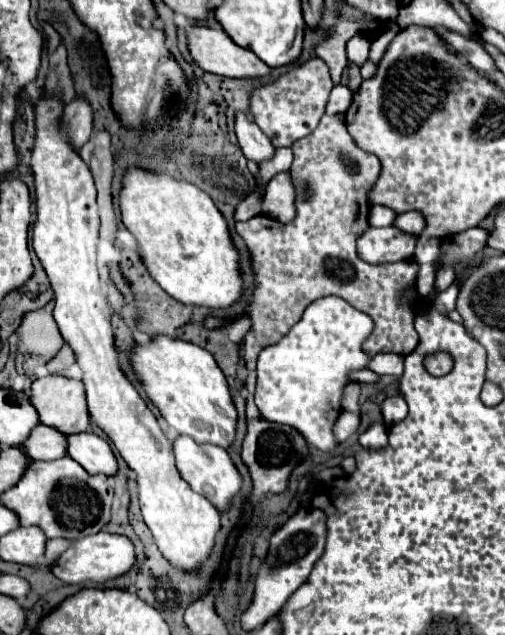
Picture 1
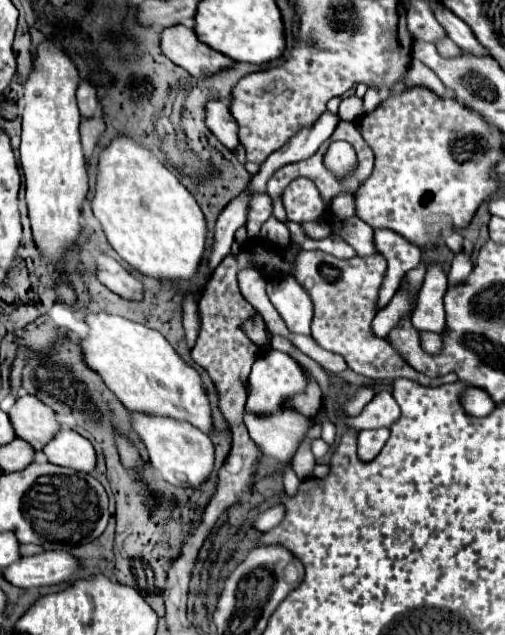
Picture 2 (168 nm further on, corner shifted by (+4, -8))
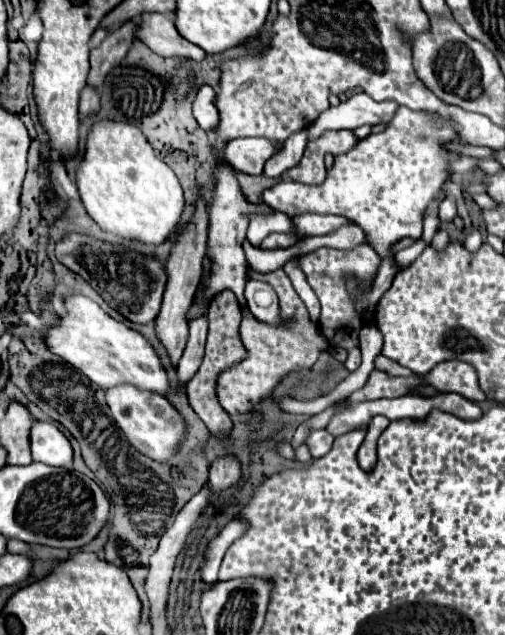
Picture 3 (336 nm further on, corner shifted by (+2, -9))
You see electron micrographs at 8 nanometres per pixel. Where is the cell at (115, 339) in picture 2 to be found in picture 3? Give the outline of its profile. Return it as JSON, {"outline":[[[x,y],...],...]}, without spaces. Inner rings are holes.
{"outline":[[[68,295],[64,299],[64,307],[66,317],[62,317],[62,321],[46,335],[46,345],[52,353],[74,365],[102,389],[130,383],[136,389],[164,397],[170,393],[168,373],[162,367],[160,355],[142,333],[126,327],[122,321],[116,321],[100,305],[84,295]]]}

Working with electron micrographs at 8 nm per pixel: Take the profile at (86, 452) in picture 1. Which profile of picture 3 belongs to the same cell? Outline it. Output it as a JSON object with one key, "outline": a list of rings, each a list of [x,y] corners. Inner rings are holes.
{"outline":[[[36,421],[30,431],[30,449],[34,461],[52,467],[72,467],[74,449],[68,437],[52,423]]]}

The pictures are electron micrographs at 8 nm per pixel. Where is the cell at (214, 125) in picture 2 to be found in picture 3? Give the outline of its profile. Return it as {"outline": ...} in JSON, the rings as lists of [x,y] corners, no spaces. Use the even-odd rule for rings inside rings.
{"outline":[[[202,85],[194,101],[194,117],[206,133],[210,133],[210,129],[214,129],[214,125],[220,121],[220,113],[214,105],[214,97],[216,97],[216,91],[208,85]]]}

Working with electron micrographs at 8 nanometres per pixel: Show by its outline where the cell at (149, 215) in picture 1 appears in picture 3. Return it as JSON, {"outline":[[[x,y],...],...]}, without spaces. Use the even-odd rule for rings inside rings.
{"outline":[[[100,121],[92,127],[86,143],[86,157],[76,171],[80,199],[88,211],[88,215],[100,225],[102,231],[112,233],[120,239],[130,239],[146,245],[160,247],[168,239],[174,239],[178,233],[178,225],[182,219],[182,211],[186,207],[184,191],[174,175],[174,171],[156,157],[154,149],[142,135],[142,131],[130,123],[120,121]]]}

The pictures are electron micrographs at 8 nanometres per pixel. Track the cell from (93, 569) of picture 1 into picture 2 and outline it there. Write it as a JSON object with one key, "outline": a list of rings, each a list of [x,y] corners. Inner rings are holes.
{"outline":[[[42,552],[36,556],[22,556],[18,562],[4,568],[2,576],[12,586],[36,588],[66,582],[76,568],[78,560],[68,552]]]}

